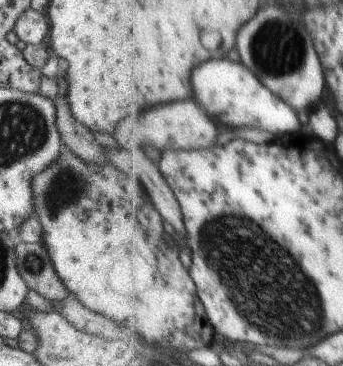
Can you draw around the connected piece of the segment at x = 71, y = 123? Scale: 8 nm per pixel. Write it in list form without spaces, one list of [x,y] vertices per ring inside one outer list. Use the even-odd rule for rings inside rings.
[[[59,59],[59,70],[54,76],[57,83],[57,93],[52,99],[52,103],[55,105],[55,126],[59,133],[60,143],[83,162],[106,164],[108,161],[103,157],[103,149],[94,140],[91,131],[77,122],[77,119],[71,115],[71,109],[67,102],[63,63],[64,61]]]

